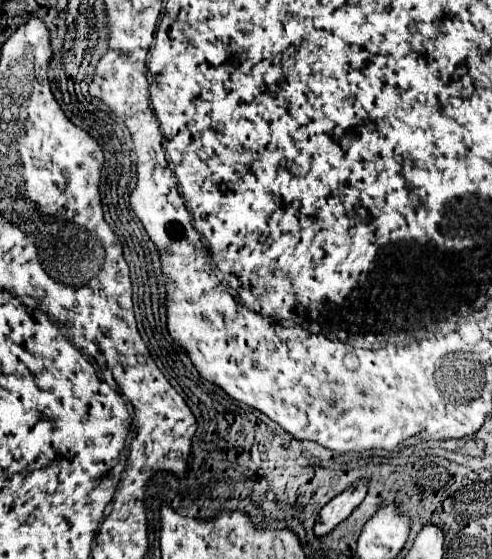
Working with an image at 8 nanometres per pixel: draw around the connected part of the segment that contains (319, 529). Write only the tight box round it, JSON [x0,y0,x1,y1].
[314,479,366,537]

